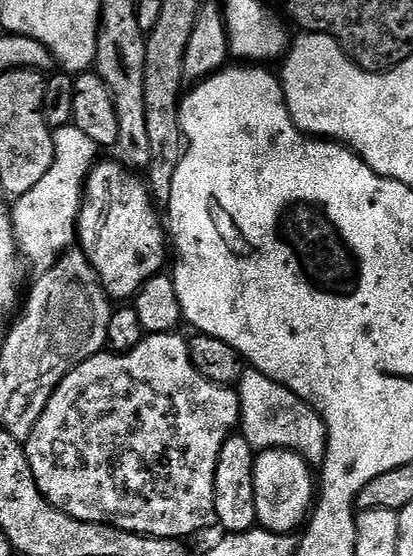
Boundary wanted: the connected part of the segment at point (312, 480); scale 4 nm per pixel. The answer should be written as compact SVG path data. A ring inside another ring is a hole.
M283 448L257 453L254 462L254 501L258 524L262 528L278 533L293 533L294 527L307 519L316 500L316 476L310 473L310 468L311 465L301 456L286 452Z

